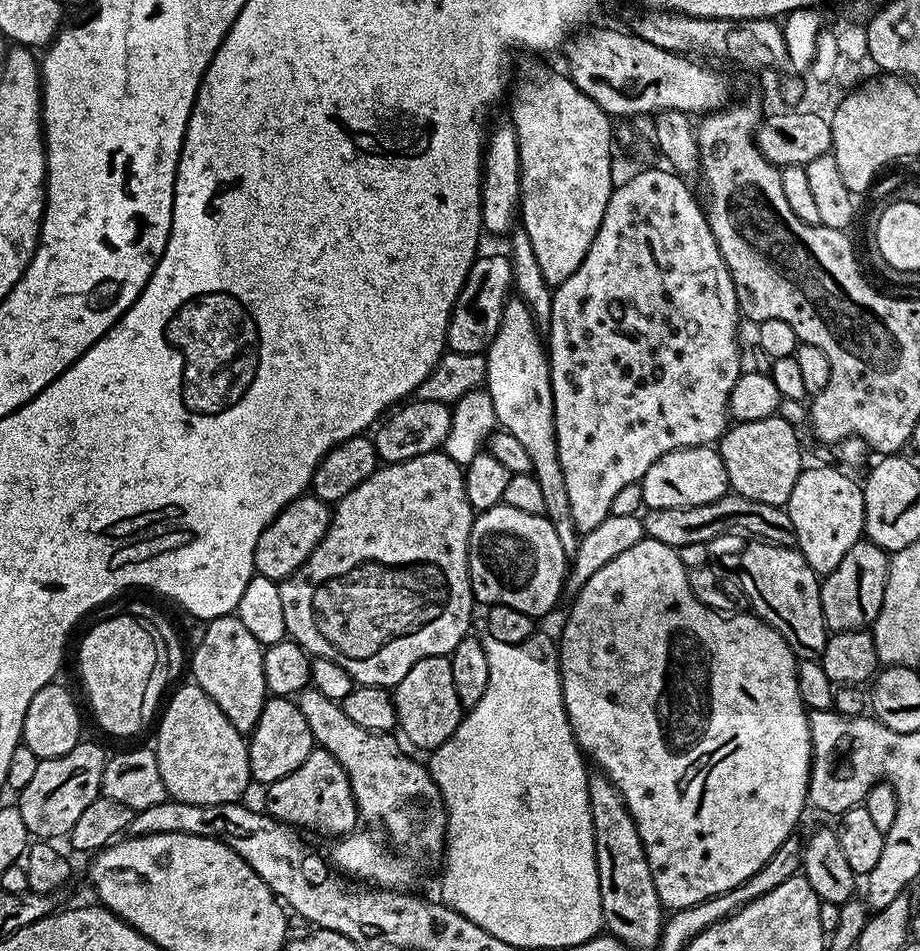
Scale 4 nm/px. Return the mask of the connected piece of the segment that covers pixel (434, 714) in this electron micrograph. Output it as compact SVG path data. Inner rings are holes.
M447 656L422 658L422 662L414 665L410 670L410 674L406 674L406 678L402 678L402 682L398 682L394 686L394 701L399 731L405 739L414 744L417 750L423 750L423 748L435 750L438 746L442 746L442 742L451 740L462 719L462 709L458 702L458 690L454 690L454 674L450 671L450 662Z

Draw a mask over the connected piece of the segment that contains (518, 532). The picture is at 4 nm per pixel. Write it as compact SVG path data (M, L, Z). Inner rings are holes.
M501 502L473 519L468 539L468 577L473 597L484 606L514 606L522 614L541 618L559 602L569 568L570 560L564 556L554 526L545 515L525 514Z

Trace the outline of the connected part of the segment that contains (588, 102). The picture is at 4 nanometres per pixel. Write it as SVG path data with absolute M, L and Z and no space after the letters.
M528 64L524 76L528 80L517 86L510 113L520 155L518 212L534 245L542 278L555 286L566 282L582 266L582 258L586 258L586 250L590 250L590 242L602 226L614 187L613 121L567 75L559 76L540 64Z

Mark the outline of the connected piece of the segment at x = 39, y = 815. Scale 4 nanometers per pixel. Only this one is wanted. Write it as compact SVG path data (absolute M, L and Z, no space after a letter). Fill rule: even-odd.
M81 742L70 750L70 754L40 761L38 770L34 770L34 778L30 778L30 783L18 793L18 807L28 833L44 842L55 841L55 836L67 837L86 806L101 795L105 759L106 752L98 745Z

